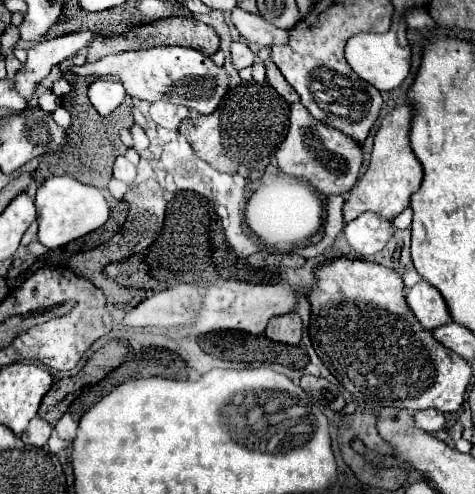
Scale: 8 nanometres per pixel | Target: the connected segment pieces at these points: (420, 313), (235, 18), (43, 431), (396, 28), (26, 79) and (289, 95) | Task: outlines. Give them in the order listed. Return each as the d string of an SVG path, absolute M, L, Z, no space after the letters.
M420 281L406 291L406 303L424 329L432 331L452 321L444 297L426 281Z
M240 7L232 9L230 19L234 23L234 27L238 29L238 33L248 39L250 43L258 43L258 45L282 45L288 41L288 31L278 29L274 25L268 25L260 15L254 13L246 13Z
M34 417L34 419L30 421L30 425L28 425L28 429L20 435L20 439L22 439L24 443L28 443L28 445L42 447L42 445L48 441L50 433L52 433L52 425L46 423L46 421L40 419L40 417Z
M394 7L395 13L393 22L388 33L360 33L360 35L354 35L348 43L346 43L346 61L348 65L354 69L354 73L368 81L370 85L374 85L378 91L392 91L396 87L400 87L400 83L408 77L410 73L410 45L408 45L408 39L406 39L406 25L403 20L403 14L396 13L396 7Z
M78 31L78 33L68 33L64 37L56 37L56 39L46 39L46 41L34 43L28 49L26 63L22 63L22 67L16 71L14 89L26 101L30 101L32 95L34 95L34 91L36 91L36 87L50 73L50 69L54 65L62 63L64 59L76 55L94 37L96 37L96 33Z
M268 59L266 63L266 79L268 79L268 83L288 101L288 103L296 103L296 101L300 101L300 95L286 83L286 79L280 75L280 71L278 71L278 67Z

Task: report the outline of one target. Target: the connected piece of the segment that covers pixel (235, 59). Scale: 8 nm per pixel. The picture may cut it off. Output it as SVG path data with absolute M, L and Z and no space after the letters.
M234 41L230 45L230 53L232 53L232 65L236 71L242 71L244 67L250 67L254 63L254 53L250 51L250 47L246 43Z

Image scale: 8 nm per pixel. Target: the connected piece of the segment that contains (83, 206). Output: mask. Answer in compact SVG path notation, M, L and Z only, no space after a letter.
M68 175L62 177L50 177L44 181L44 185L36 193L36 211L38 211L38 241L46 245L48 249L62 247L70 241L76 241L96 229L100 229L108 217L110 209L106 203L106 197L100 189L84 185Z

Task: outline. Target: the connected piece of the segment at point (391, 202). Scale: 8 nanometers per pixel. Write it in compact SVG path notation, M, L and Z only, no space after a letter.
M400 105L394 107L380 123L380 129L374 137L374 151L370 165L358 185L348 193L348 199L344 203L344 221L354 221L366 211L378 213L386 221L394 221L396 215L400 215L410 205L410 195L418 191L422 183L422 165L416 159L412 147L410 147L410 125L414 119L414 107L412 105Z

